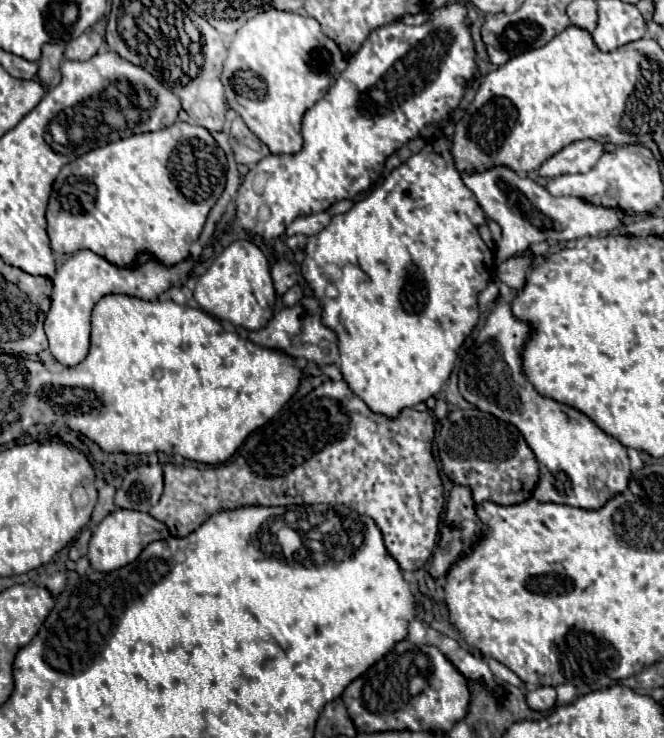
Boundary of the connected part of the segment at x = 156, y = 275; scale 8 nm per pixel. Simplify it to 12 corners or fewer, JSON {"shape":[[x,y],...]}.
{"shape":[[78,250],[52,280],[44,322],[62,366],[90,348],[90,312],[120,292],[156,300],[188,278],[148,252],[120,268]]}

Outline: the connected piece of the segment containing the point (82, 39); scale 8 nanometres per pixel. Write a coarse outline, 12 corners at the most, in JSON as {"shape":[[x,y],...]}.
{"shape":[[96,32],[74,38],[64,58],[88,60],[98,52],[102,38]]}

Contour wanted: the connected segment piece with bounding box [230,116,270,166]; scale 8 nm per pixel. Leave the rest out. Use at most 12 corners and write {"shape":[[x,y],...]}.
{"shape":[[238,116],[230,128],[230,146],[238,164],[256,164],[270,154]]}

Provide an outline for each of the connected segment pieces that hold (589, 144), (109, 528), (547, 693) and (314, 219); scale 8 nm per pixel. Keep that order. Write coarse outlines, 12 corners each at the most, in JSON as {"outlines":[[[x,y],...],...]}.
{"outlines":[[[596,140],[574,142],[550,160],[538,174],[554,178],[588,172],[604,154]],[[114,510],[94,530],[88,560],[112,572],[168,528],[150,514]],[[538,686],[526,696],[536,712],[548,712],[556,706],[556,688]],[[326,212],[302,216],[286,228],[286,236],[314,236],[330,222]]]}

